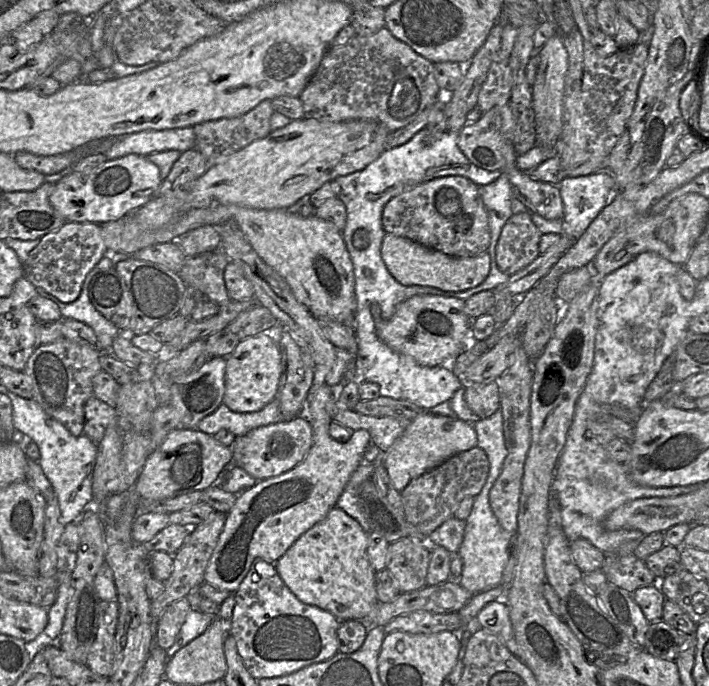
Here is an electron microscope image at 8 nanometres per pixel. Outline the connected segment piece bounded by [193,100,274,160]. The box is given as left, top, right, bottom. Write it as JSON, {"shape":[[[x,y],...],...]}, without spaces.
{"shape":[[[263,100],[250,111],[234,118],[222,118],[196,124],[193,126],[196,145],[198,150],[206,159],[215,160],[229,156],[255,140],[266,137],[271,133],[270,119],[274,112],[270,100]]]}

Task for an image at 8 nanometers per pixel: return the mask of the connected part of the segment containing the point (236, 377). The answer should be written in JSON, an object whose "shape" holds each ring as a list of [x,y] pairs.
{"shape":[[[260,333],[240,340],[234,351],[226,357],[223,403],[238,413],[261,410],[277,396],[281,373],[281,351],[273,338]]]}

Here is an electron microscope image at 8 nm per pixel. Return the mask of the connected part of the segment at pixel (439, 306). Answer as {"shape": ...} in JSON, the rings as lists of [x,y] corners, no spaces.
{"shape":[[[415,295],[400,303],[393,316],[377,324],[378,337],[392,350],[411,356],[426,367],[453,359],[464,347],[476,342],[472,337],[472,320],[464,312],[465,300],[438,295]]]}

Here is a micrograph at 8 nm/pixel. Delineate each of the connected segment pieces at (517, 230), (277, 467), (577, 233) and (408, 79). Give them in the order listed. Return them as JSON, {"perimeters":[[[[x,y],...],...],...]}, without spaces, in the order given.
{"perimeters":[[[[531,212],[512,214],[501,231],[496,247],[496,259],[499,269],[512,276],[531,264],[539,255],[539,242],[542,233],[532,222]]],[[[301,417],[260,426],[232,443],[232,466],[243,469],[257,481],[279,476],[301,463],[312,446],[312,427]]],[[[608,170],[576,177],[566,177],[558,188],[563,202],[565,233],[573,240],[580,238],[590,223],[610,202],[617,190]]],[[[385,27],[373,35],[356,35],[345,45],[331,46],[299,95],[304,118],[326,122],[375,121],[384,125],[390,132],[409,124],[426,107],[436,104],[443,97],[442,90],[434,76],[433,63],[414,52],[404,42],[396,39]]]]}

